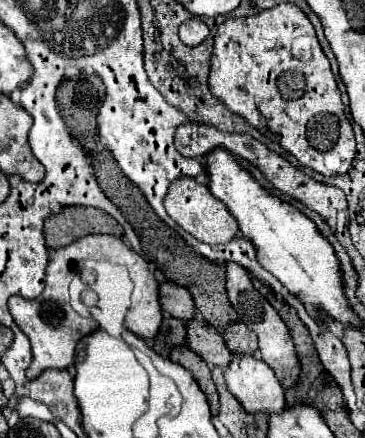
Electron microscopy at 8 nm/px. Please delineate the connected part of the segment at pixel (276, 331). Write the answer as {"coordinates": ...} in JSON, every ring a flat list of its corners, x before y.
{"coordinates":[[229,263,227,265,227,293,229,293,231,305,235,307,235,311,239,315,239,321,243,321,247,327,251,327,257,333,257,337,259,337,259,351,261,351,263,361,275,371,279,383,285,389,293,387,299,381,301,363,297,359,295,345,293,345,293,339,289,335,289,329,281,321,281,317,277,315,275,307,253,287,249,271,243,269,243,267,239,267,237,263]]}

